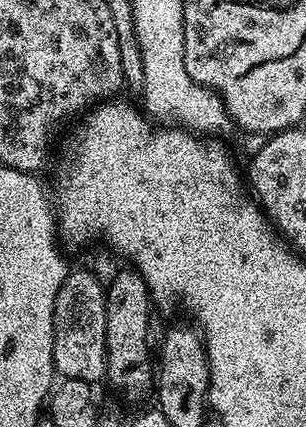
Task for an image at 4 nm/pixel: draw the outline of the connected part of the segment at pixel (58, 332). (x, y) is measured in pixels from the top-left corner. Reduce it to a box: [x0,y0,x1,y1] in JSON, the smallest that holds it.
[54,269,106,385]

